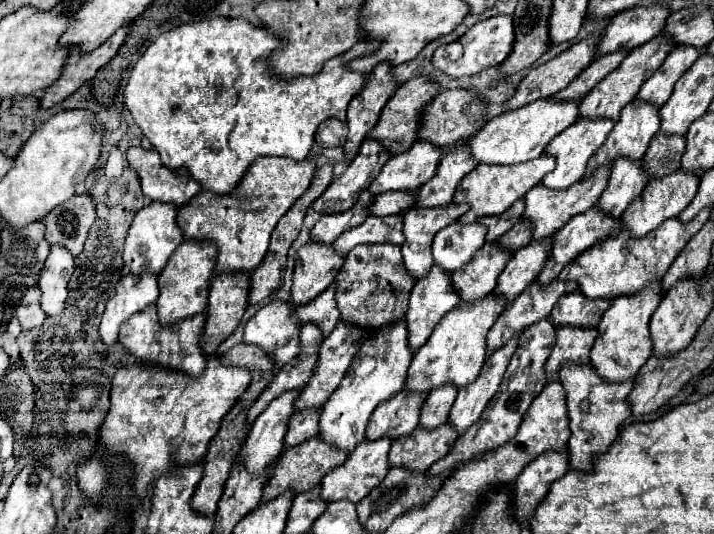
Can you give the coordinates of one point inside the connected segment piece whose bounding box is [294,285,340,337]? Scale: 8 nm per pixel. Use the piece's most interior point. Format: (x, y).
(322, 312)

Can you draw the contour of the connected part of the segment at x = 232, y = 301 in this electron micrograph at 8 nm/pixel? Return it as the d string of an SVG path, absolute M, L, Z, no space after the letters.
M214 275L200 339L204 355L214 355L218 345L238 327L248 307L248 275Z

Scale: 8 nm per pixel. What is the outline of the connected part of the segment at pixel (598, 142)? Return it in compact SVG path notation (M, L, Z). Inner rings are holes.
M596 119L594 123L578 123L576 121L572 127L562 131L560 135L556 135L544 151L544 155L556 159L556 167L548 175L544 175L542 185L548 187L548 189L568 189L570 185L580 181L582 175L586 173L588 159L604 145L604 141L606 141L608 133L612 131L612 127L614 127L614 123L610 123L610 119Z

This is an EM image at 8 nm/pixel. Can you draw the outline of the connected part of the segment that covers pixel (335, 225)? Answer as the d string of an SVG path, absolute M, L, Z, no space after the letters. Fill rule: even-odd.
M364 191L364 195L360 195L360 201L346 213L338 213L338 215L322 215L320 221L312 227L310 231L310 239L316 243L326 243L332 245L334 239L338 239L344 231L350 231L354 227L358 227L358 223L362 225L366 215L362 215L362 207L366 207L366 203L370 203L370 193Z

